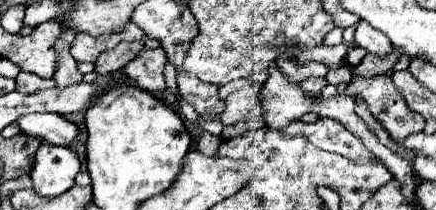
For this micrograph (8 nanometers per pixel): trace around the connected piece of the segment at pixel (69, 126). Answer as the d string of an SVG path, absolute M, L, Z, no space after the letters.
M31 113L17 123L23 133L45 139L53 145L69 145L79 135L79 127L63 119L59 113Z

